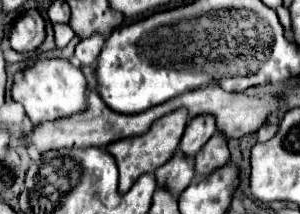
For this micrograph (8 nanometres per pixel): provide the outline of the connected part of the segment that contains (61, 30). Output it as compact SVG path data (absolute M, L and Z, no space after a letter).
M54 24L54 34L58 48L64 48L74 38L74 30L70 28L70 24Z

